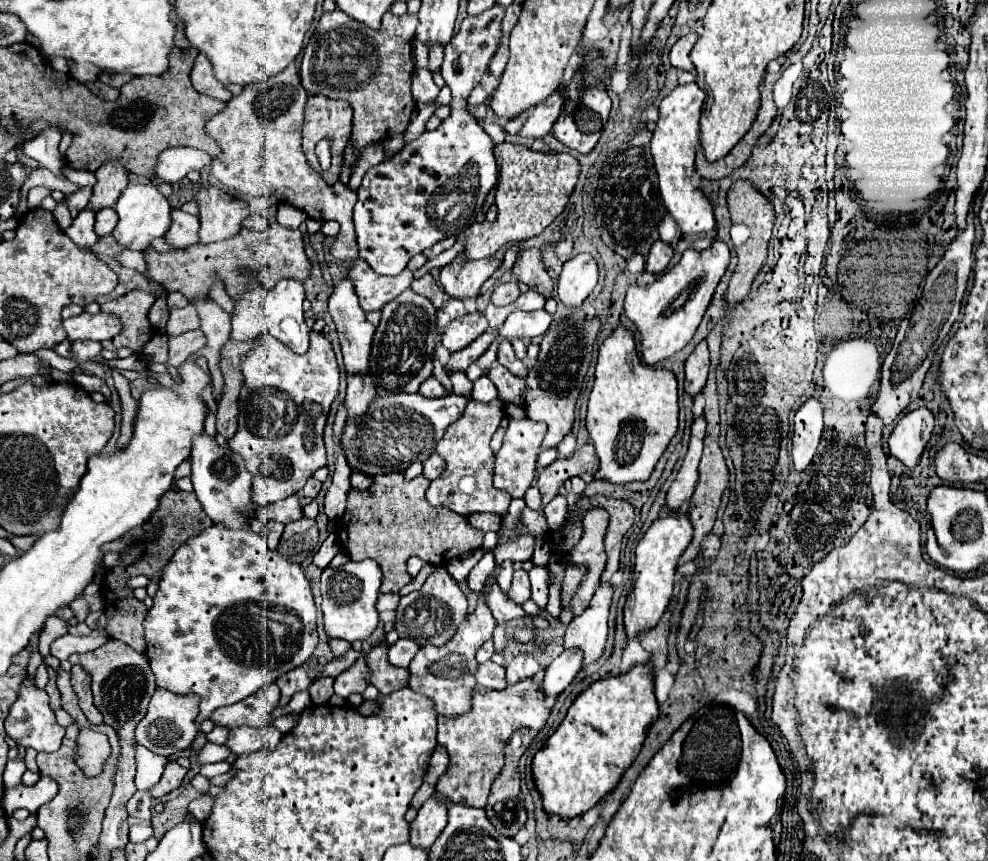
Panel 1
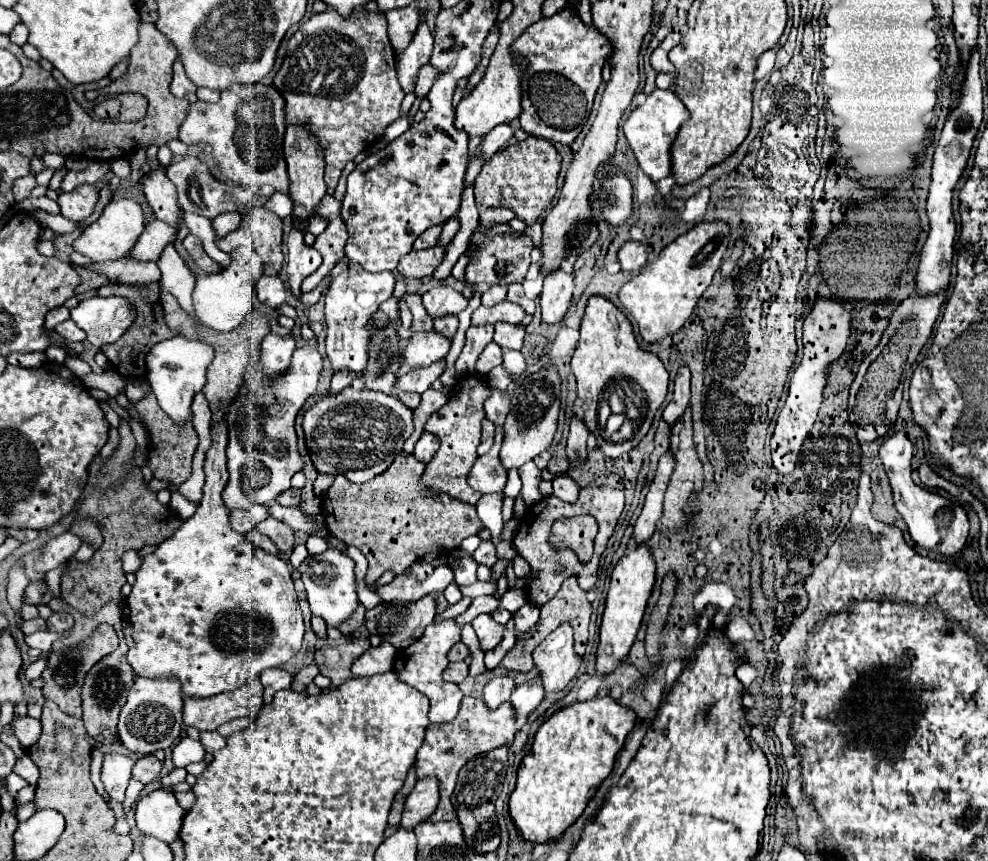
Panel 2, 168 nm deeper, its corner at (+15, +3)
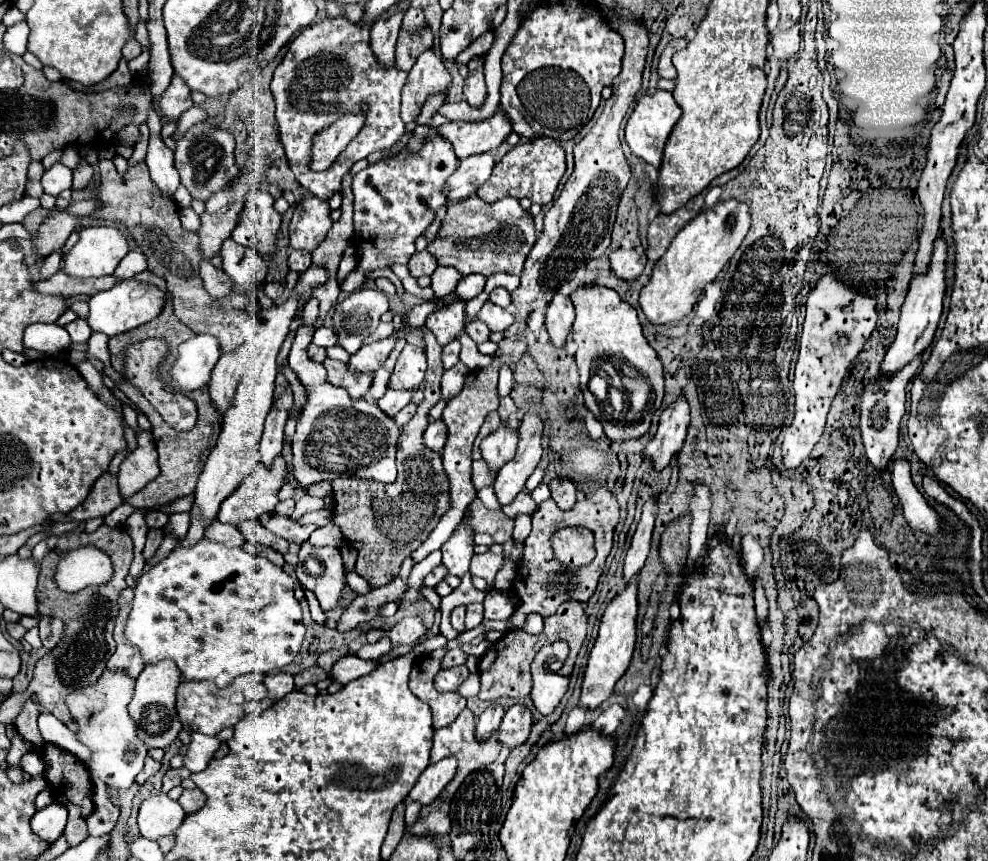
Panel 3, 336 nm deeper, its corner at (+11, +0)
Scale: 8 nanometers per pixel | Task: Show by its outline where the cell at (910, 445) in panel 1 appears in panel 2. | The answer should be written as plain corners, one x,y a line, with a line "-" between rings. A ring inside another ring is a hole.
906,431
892,433
880,445
880,459
882,459
882,465
888,473
892,491
894,491
896,509
902,515
902,519
906,521
908,533
916,545
930,549
934,553
940,553
944,557
960,555
968,543
968,529
970,529
968,515
958,501
946,499
946,497
938,495
936,491
930,491
926,487
914,485
911,477
913,452
914,447

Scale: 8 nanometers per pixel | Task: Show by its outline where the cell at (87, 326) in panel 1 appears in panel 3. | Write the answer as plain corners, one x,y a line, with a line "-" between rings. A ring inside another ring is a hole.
132,278
132,280
118,280
110,290
96,292
88,302
90,302
88,324
92,326
94,332
104,332
112,338
116,334
134,330
134,328
150,322
152,318
156,318
164,310
166,294
152,284
138,282

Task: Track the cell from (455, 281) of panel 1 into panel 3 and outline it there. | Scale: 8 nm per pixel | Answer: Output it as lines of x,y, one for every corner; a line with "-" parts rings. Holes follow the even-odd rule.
452,302
446,308
434,312
426,320
426,326
436,336
440,346
456,340
464,328
464,302

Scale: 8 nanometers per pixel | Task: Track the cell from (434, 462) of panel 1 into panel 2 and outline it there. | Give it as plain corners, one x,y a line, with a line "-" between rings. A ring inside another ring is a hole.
422,433
422,437
418,439
418,443
416,443
416,447
414,447
416,459
422,461
422,463
428,463
428,461
434,457
436,451
438,451
438,439
436,439
436,435

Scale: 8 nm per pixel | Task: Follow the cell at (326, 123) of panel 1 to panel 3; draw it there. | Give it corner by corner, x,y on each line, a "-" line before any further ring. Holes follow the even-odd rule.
306,198
296,206
290,222
290,246
294,250
314,252
318,244
326,238
332,226
328,202
318,202
318,198

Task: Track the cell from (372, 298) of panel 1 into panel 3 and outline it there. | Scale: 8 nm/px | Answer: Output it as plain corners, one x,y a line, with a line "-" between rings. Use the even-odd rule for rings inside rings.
358,290
352,292
334,308
334,330
338,344
354,354
362,340
376,330
380,316
388,310
388,298
380,290

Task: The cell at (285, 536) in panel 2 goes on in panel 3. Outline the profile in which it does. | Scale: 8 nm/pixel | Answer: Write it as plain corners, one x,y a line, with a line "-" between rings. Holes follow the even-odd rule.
244,520
244,522
236,524
236,528
242,532
246,542
254,542
254,544
274,548
280,554
284,554
288,550
288,540
284,540
284,538
272,534
270,530
266,530
264,526
260,526
258,520

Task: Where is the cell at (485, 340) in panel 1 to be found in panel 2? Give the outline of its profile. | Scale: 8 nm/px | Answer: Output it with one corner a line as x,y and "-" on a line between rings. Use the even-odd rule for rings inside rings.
440,359
428,367
418,367
412,369
404,375
400,375
398,383
396,383
396,393
400,391
416,391
416,393
424,393
446,369
446,359

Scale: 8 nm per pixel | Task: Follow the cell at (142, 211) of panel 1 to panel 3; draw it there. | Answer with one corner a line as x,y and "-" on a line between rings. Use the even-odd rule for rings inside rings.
90,226
78,232
78,242
62,256
62,270
72,278
100,278
112,274
116,262
128,254
128,236
118,226

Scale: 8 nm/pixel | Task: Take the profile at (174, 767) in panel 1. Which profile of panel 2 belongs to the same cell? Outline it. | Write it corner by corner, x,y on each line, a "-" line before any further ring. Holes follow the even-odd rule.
146,755
144,759
136,761
132,769
132,777
146,785
146,783
152,783
160,775
160,769
162,769
162,761
156,759
154,755

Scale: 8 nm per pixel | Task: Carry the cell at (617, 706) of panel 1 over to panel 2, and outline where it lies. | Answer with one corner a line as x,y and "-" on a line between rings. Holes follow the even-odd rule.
612,695
576,701
546,719
518,769
516,789
510,795
510,815
530,841
560,837
584,811
600,783
610,775
616,753
636,725
636,713
620,705

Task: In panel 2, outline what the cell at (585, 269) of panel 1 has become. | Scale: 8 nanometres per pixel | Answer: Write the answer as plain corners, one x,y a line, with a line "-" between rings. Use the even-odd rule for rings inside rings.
554,269
548,275
544,275
544,289
540,295
542,321
546,323
562,321
570,305
572,291
574,291
574,279
566,271

